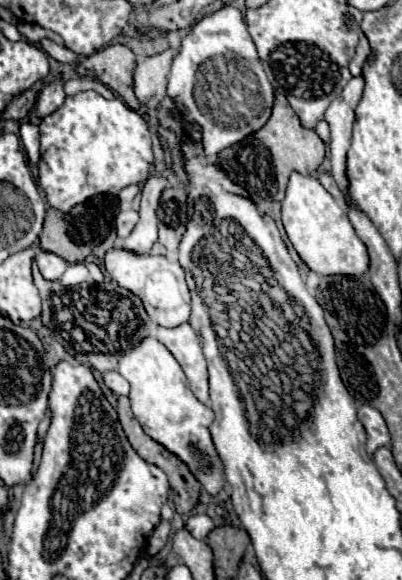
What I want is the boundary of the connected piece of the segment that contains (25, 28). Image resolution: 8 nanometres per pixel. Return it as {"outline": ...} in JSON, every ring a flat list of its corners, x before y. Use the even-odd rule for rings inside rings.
{"outline":[[19,23,19,25,17,25,17,29,19,29,19,33,21,33,25,39,35,41,35,43,37,43,39,39,43,39,43,37,53,39,53,41,57,41,57,43,61,43,61,41,63,41,57,33,47,31,45,27,39,27,39,25,35,25,35,23]]}

